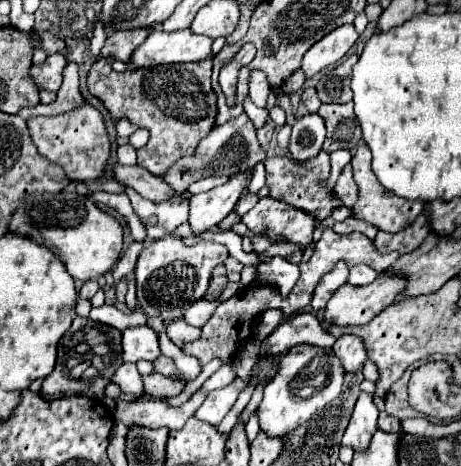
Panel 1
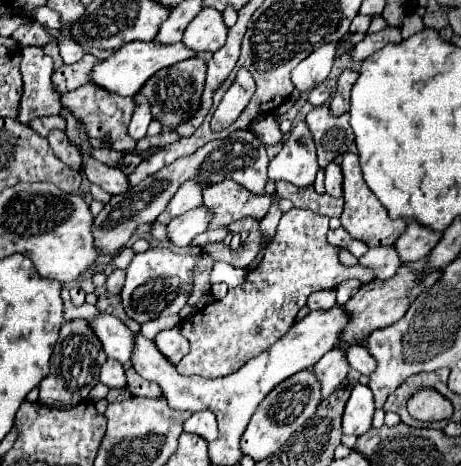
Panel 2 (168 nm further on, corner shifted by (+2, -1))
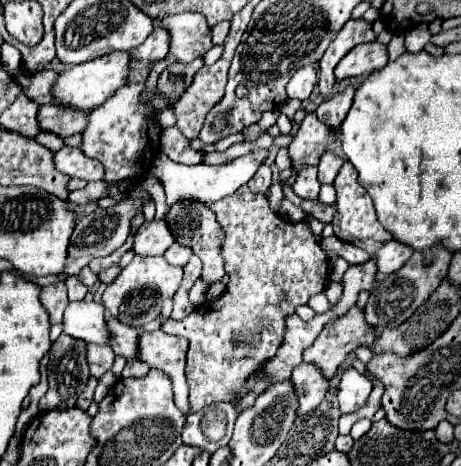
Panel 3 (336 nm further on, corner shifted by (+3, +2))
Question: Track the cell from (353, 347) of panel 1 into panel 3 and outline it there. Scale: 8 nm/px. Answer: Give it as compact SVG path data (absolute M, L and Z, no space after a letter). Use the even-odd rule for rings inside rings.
M311 363L299 365L299 369L295 369L295 373L291 375L291 383L295 385L295 395L299 397L297 415L305 415L307 411L315 409L315 405L323 401L329 389L329 381Z

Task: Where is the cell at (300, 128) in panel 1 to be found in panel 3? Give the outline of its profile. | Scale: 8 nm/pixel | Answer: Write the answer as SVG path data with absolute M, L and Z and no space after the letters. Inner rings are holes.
M305 167L303 171L299 171L295 175L295 183L293 183L295 195L299 195L301 199L317 201L319 199L319 181L317 181L317 175L317 167Z

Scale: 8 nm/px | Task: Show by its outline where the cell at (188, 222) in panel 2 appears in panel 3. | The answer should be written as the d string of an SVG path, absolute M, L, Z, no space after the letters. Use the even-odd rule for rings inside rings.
M163 219L151 223L145 221L135 233L133 251L141 257L153 257L153 255L163 255L165 249L171 245L173 245L173 235Z

